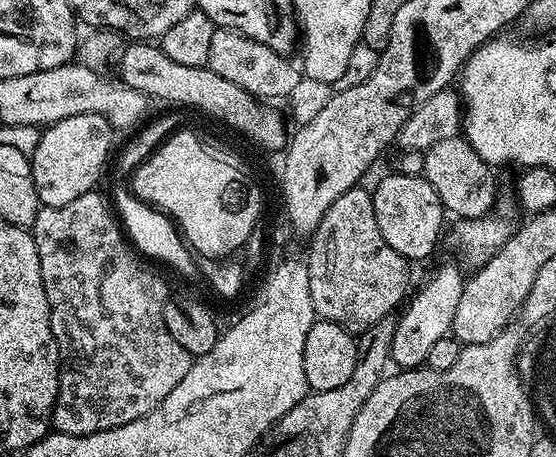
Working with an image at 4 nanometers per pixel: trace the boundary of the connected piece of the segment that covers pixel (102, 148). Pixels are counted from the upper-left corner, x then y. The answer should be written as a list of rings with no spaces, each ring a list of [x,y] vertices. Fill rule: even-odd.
[[[100,113],[73,115],[46,126],[39,134],[34,153],[30,154],[40,206],[65,207],[65,203],[73,203],[73,199],[92,192],[107,165],[111,136],[111,124]]]

